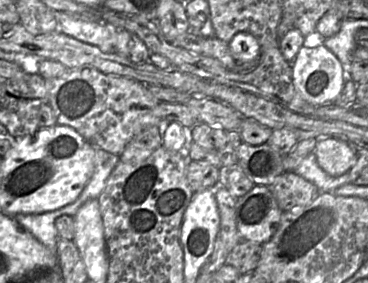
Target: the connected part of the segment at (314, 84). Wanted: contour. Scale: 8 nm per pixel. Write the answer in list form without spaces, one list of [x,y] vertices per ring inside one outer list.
[[[302,45],[292,61],[293,83],[303,99],[315,104],[332,104],[346,81],[345,68],[326,46]]]

